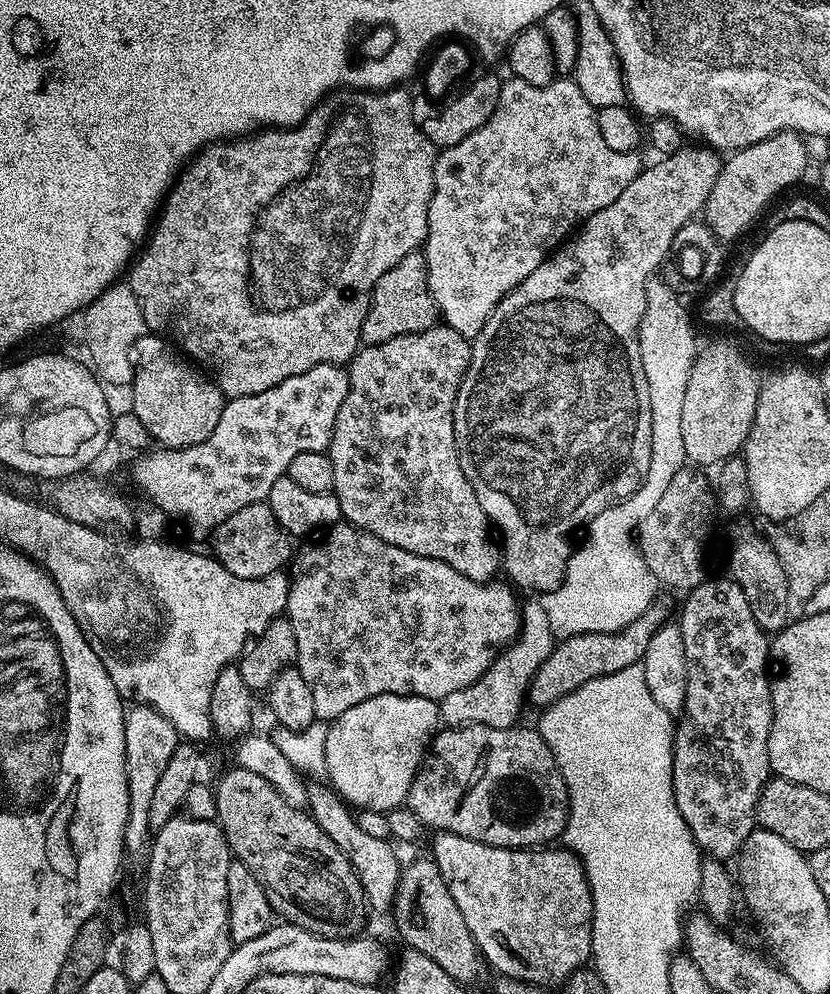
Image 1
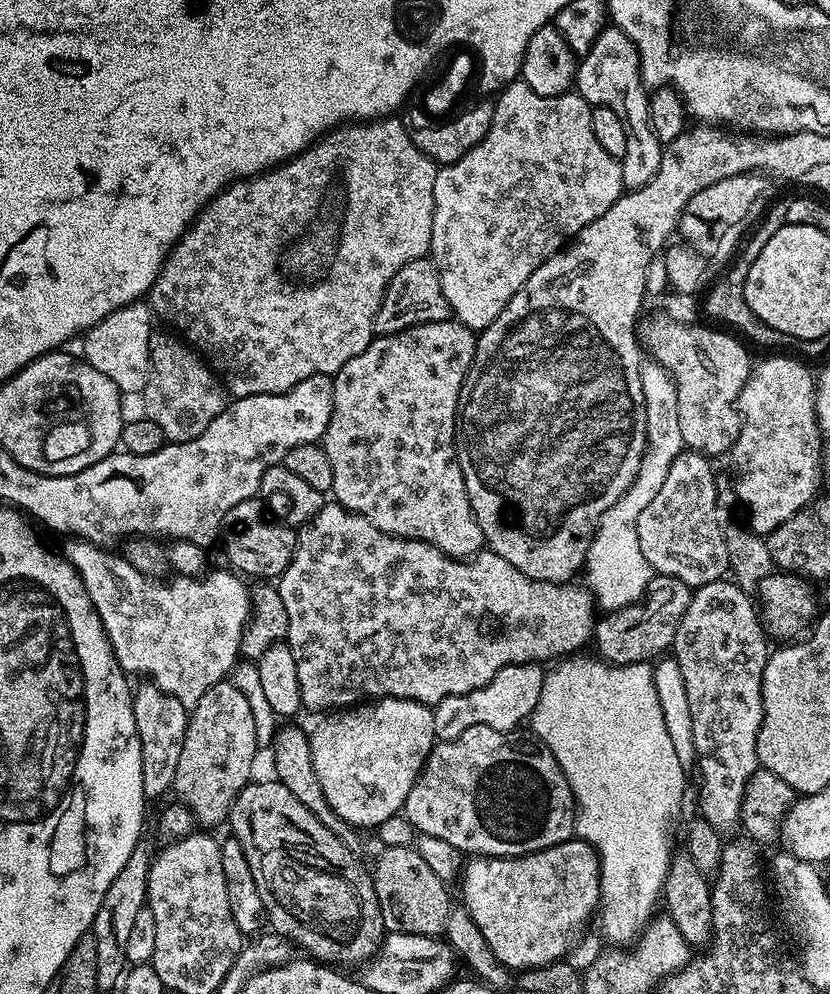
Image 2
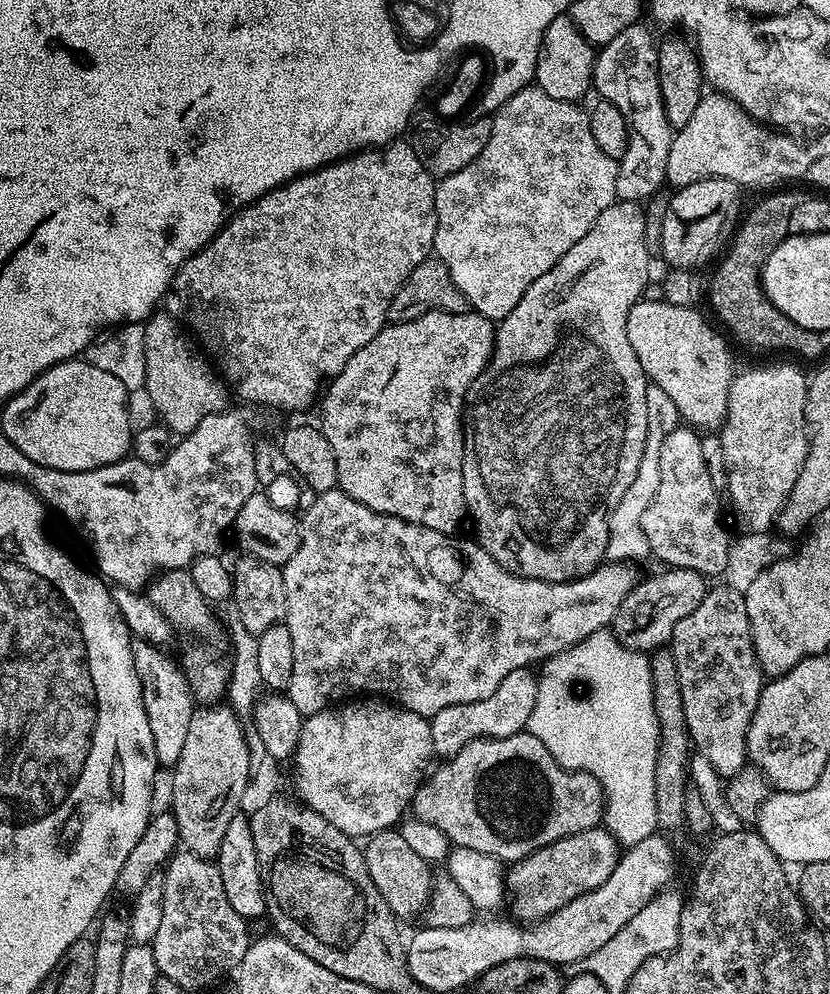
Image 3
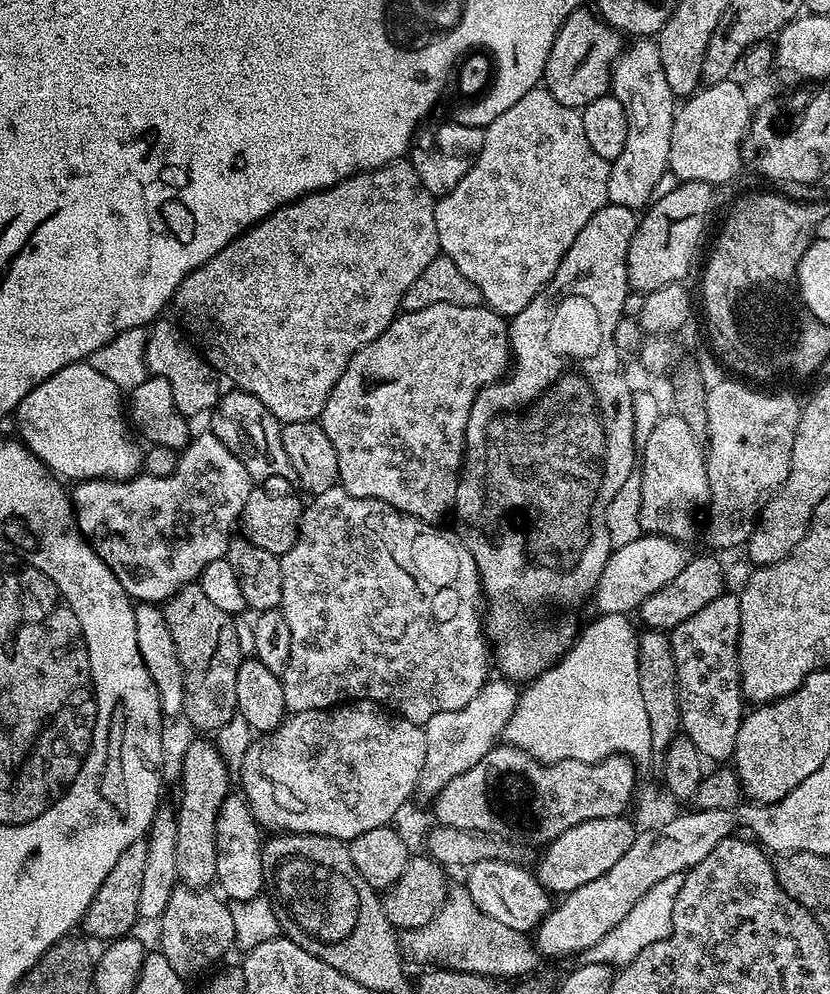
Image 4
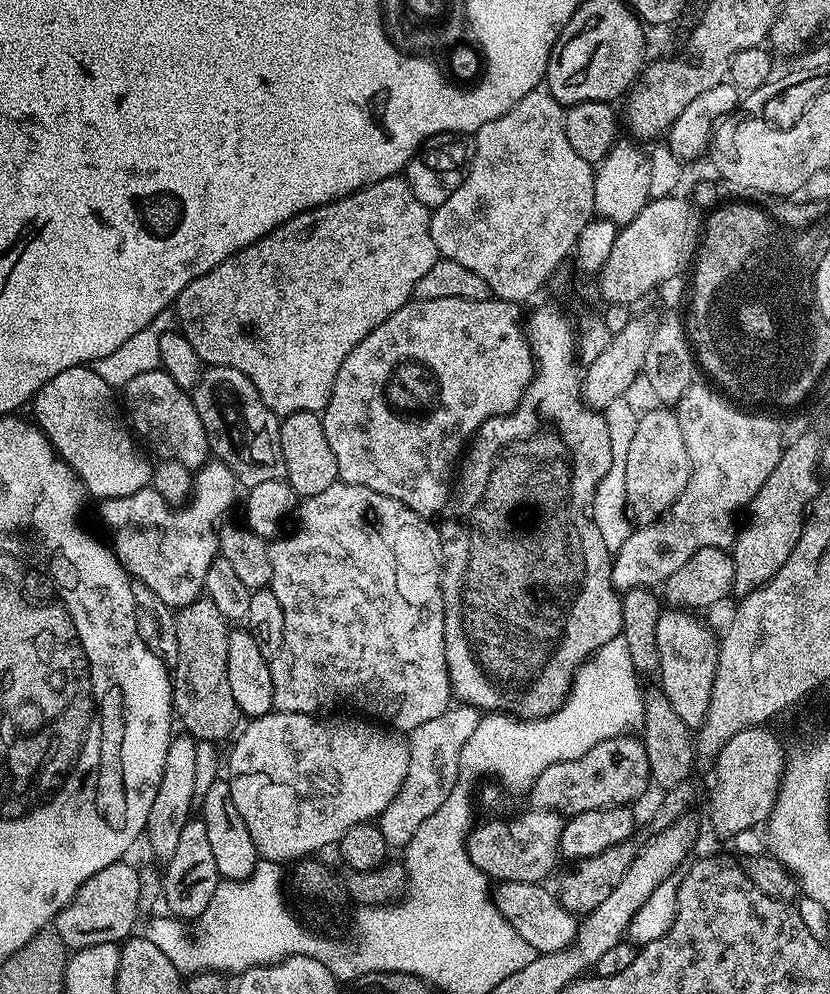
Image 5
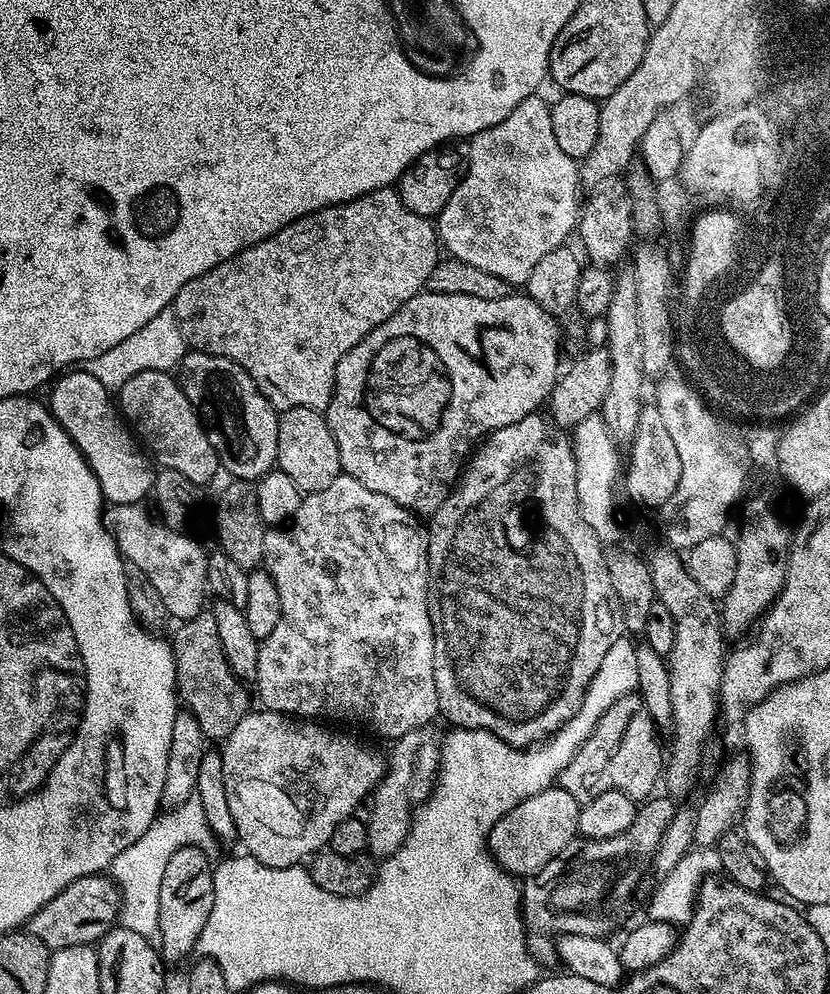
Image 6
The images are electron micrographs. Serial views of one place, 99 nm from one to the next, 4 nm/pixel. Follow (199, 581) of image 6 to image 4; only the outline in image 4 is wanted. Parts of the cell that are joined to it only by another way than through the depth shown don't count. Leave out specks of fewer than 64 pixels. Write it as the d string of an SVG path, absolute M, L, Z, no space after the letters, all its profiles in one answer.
M205 430L201 436L200 433L193 435L188 445L177 455L174 474L166 474L165 476L137 474L131 480L81 480L71 489L70 495L72 497L72 507L76 513L76 524L80 529L80 535L90 541L92 547L96 549L102 558L104 565L112 571L114 578L118 578L118 582L122 586L124 593L133 601L160 606L165 601L168 601L176 591L182 590L187 584L197 583L200 575L203 574L203 571L210 562L214 562L215 559L227 557L228 541L237 527L242 510L246 506L246 498L250 498L253 487L254 481L250 478L246 466L242 466L239 458L231 452L215 432Z

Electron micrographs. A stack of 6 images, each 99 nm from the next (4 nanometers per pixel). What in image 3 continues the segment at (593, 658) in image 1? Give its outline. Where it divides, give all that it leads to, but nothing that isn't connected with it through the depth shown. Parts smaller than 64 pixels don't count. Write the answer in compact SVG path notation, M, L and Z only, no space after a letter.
M665 567L660 571L664 572L649 580L641 579L632 587L630 594L622 598L622 606L618 606L610 625L618 642L635 652L651 654L663 649L671 641L674 626L678 626L686 614L695 610L710 587L706 577L694 570Z

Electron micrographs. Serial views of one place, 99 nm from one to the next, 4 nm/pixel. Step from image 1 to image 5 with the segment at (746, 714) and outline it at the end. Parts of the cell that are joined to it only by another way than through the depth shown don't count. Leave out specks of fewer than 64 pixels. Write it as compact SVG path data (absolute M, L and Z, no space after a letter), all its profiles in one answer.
M665 607L658 618L657 641L658 641L658 660L660 670L658 673L658 688L664 692L670 704L674 706L675 713L682 718L684 723L691 730L699 729L703 724L706 714L710 710L710 698L714 690L714 680L718 670L718 660L720 654L720 636L704 620L699 620L699 615L691 611Z

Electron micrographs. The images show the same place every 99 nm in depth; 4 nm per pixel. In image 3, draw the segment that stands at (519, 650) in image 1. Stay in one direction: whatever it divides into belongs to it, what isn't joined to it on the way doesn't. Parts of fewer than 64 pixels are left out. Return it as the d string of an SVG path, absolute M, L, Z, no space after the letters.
M532 668L510 670L506 678L502 678L502 686L490 694L490 698L482 698L482 702L470 702L462 706L446 706L446 710L438 710L436 716L431 717L432 750L437 757L447 758L458 754L462 746L472 740L485 736L490 738L506 738L528 727L530 710L534 710L534 701L538 699L538 676Z

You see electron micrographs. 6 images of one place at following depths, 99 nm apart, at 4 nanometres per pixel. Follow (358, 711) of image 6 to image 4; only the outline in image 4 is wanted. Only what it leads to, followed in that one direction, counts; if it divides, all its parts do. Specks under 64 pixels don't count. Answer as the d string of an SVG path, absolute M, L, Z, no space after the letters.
M339 486L307 501L300 519L300 534L296 537L294 546L290 546L290 550L279 557L282 570L282 598L279 609L290 626L290 658L282 673L284 706L289 713L335 708L354 700L374 700L393 713L422 726L430 718L434 718L434 714L442 714L446 710L460 710L466 702L470 702L470 698L474 698L474 694L478 694L478 690L484 688L490 676L490 644L482 623L480 575L476 565L468 561L469 555L464 545L459 539L449 536L435 523L420 520L417 516L407 516L393 504L369 496L354 498L354 494Z

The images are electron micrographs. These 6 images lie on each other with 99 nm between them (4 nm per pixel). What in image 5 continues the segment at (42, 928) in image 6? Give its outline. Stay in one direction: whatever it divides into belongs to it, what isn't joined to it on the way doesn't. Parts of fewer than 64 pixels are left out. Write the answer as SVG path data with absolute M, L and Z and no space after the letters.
M128 863L111 864L106 866L106 870L98 870L98 874L86 878L71 902L57 914L54 931L67 948L75 950L98 946L102 942L120 944L137 931L136 919L139 918L142 907L142 872Z

